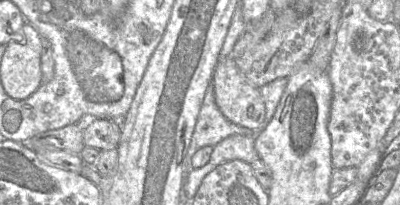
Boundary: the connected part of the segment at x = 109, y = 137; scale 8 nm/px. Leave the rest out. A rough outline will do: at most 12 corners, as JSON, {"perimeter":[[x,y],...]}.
{"perimeter":[[95,119],[83,128],[85,146],[117,148],[120,121]]}

